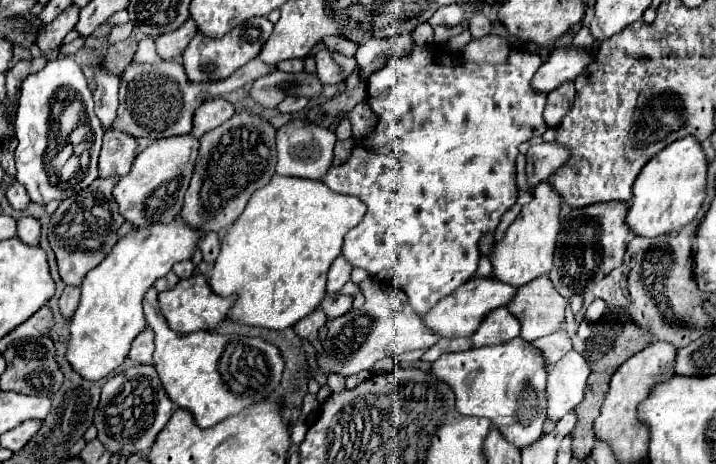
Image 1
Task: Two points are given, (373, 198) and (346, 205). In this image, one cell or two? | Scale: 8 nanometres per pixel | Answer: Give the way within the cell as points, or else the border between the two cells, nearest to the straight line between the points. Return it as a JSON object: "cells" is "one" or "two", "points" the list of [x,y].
{"cells":"two","points":[[322,181],[334,192],[357,196],[367,206],[364,219],[358,226],[352,228],[346,234],[342,255]]}

